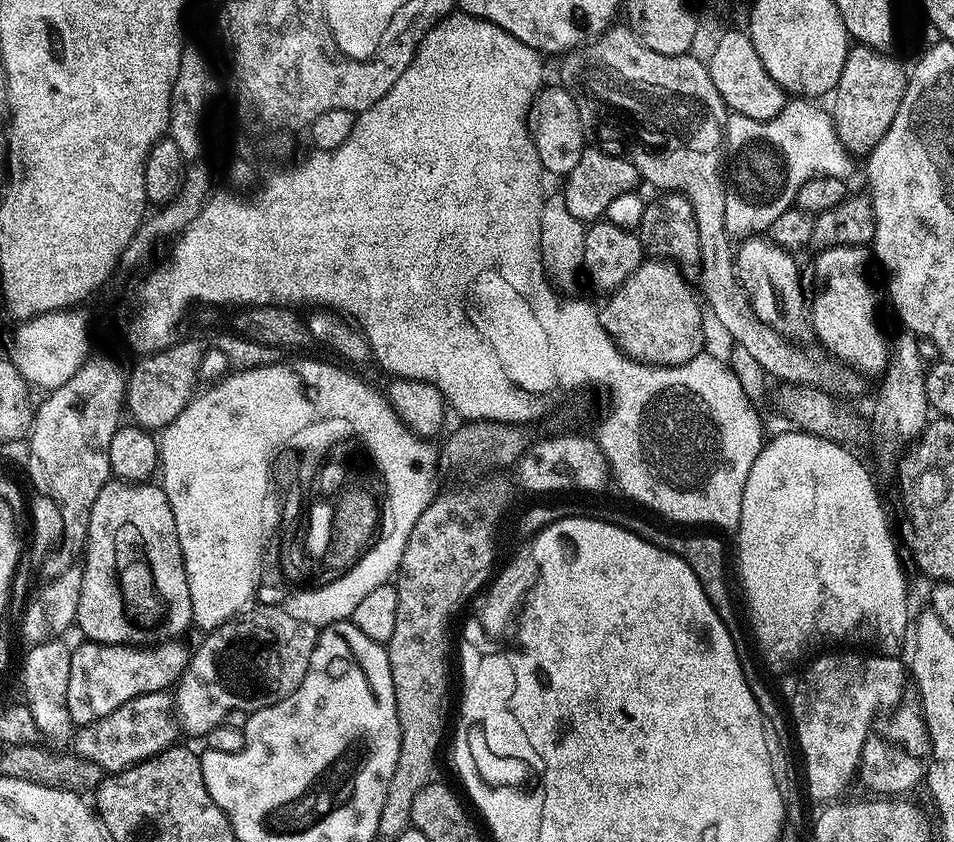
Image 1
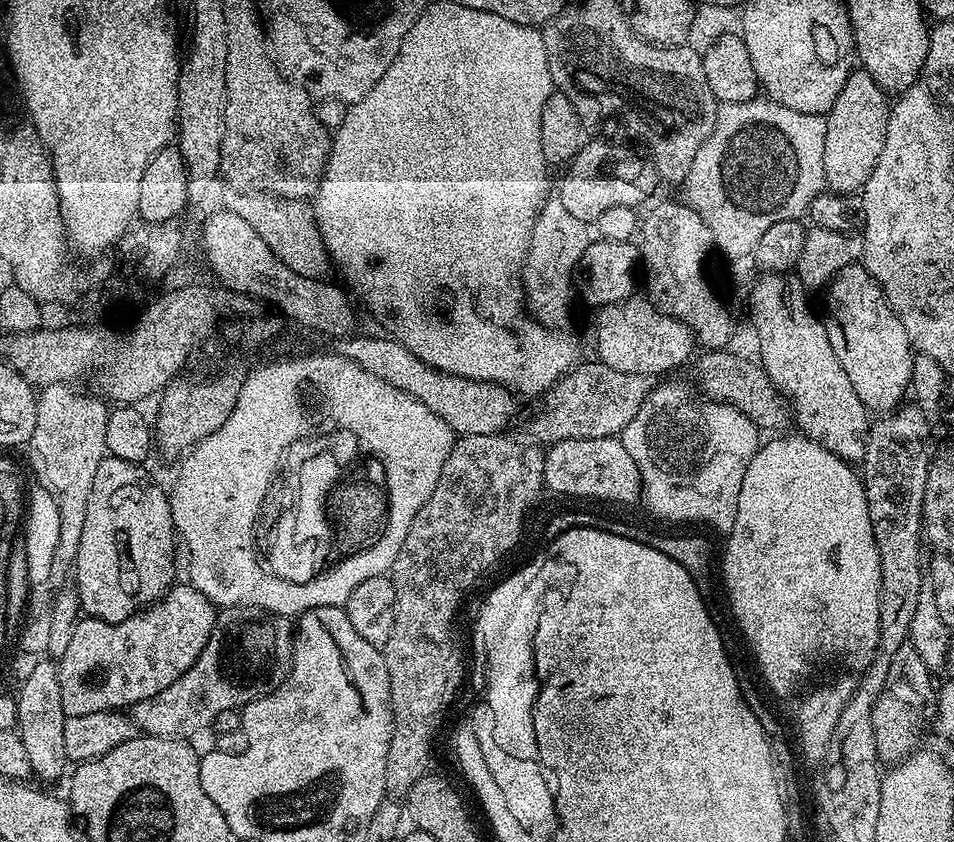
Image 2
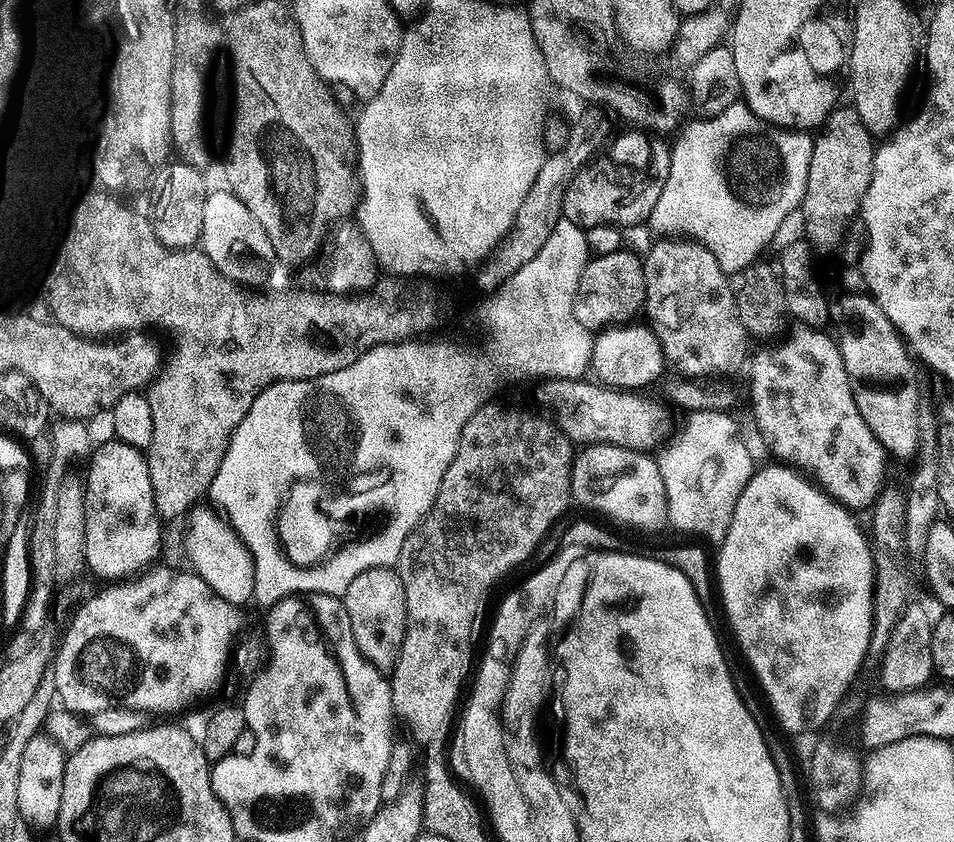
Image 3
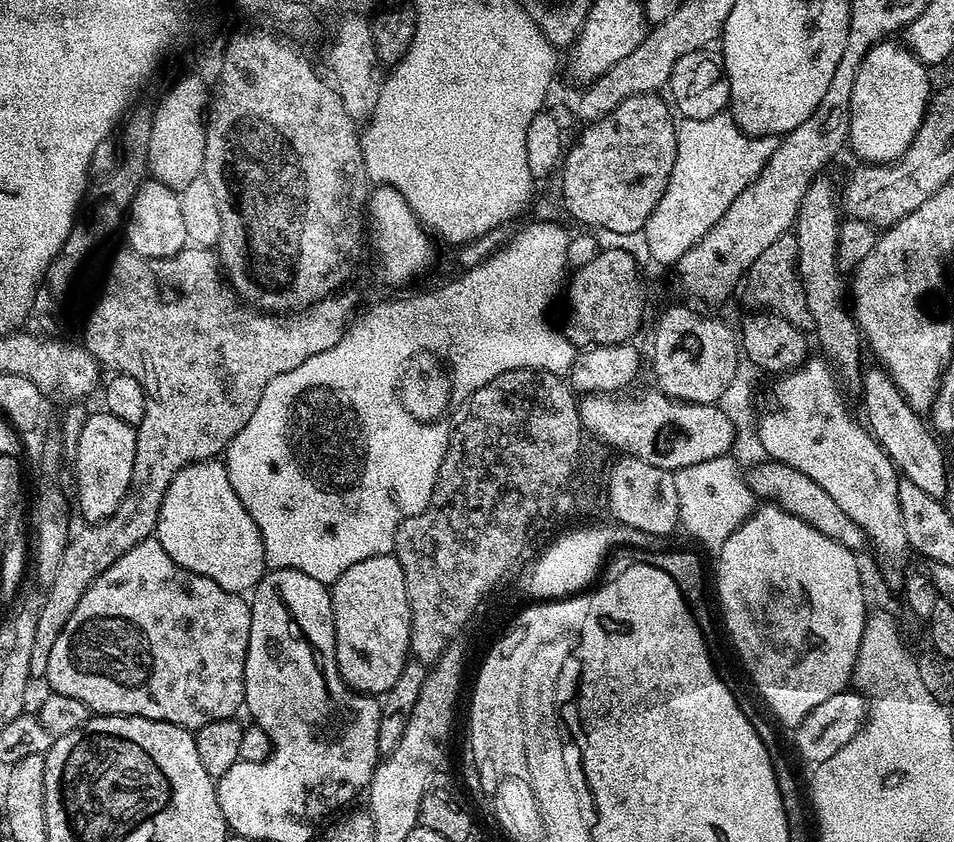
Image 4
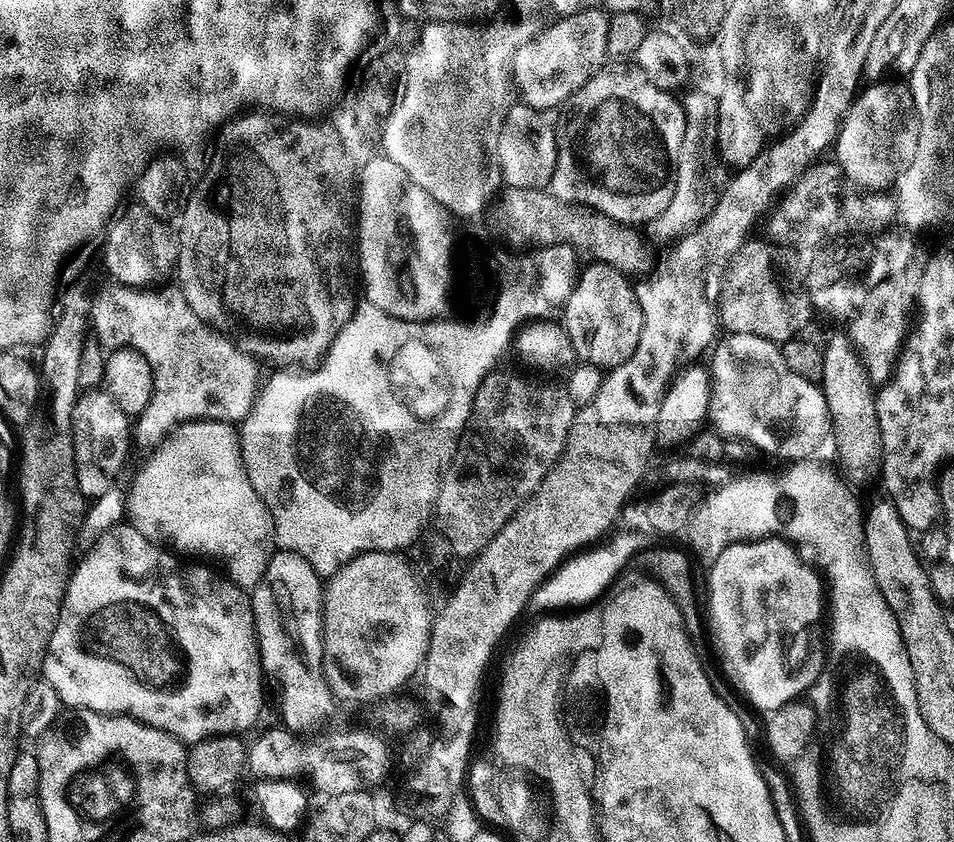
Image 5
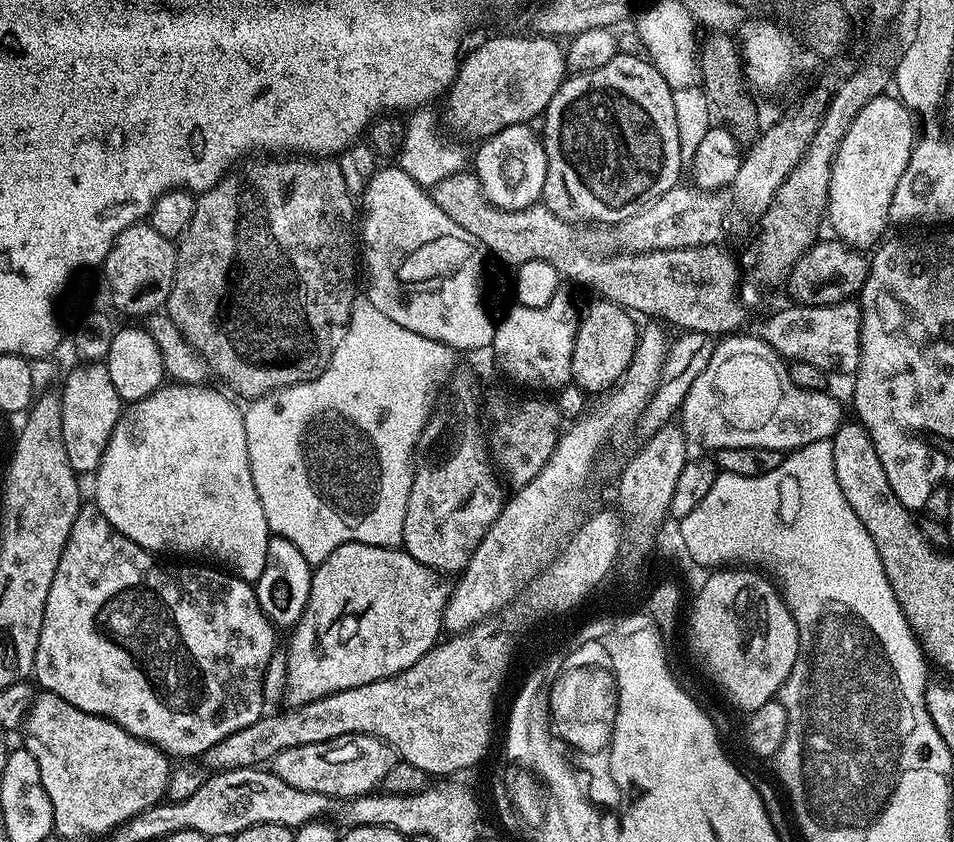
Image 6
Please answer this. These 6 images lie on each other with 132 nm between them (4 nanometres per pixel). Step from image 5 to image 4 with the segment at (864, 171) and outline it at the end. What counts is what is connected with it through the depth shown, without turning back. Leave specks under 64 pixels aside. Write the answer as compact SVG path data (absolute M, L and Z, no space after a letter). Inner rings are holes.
M881 42L864 55L858 74L854 78L852 91L852 108L848 112L847 143L864 160L869 160L872 166L887 166L903 156L905 150L912 144L920 123L924 121L924 114L930 107L930 92L928 96L928 76L925 65L908 50L899 48L892 42Z

